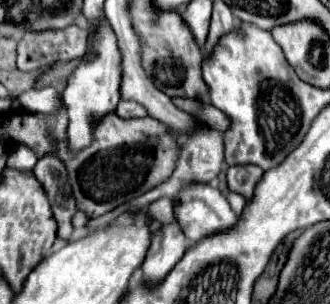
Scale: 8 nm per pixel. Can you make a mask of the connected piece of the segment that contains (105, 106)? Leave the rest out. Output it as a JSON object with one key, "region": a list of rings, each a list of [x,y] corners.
{"region":[[[104,18],[98,26],[88,28],[88,52],[94,54],[94,58],[84,60],[78,64],[76,72],[68,78],[68,88],[64,88],[62,98],[68,108],[68,142],[72,150],[82,150],[92,142],[92,128],[94,124],[104,118],[108,112],[116,108],[120,102],[120,48],[116,44],[116,34],[112,32],[110,22]]]}

